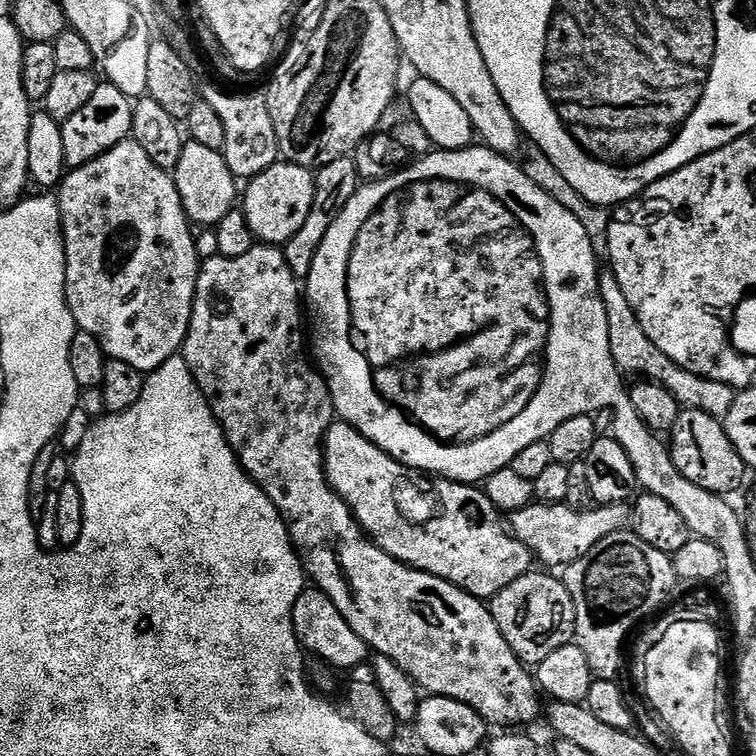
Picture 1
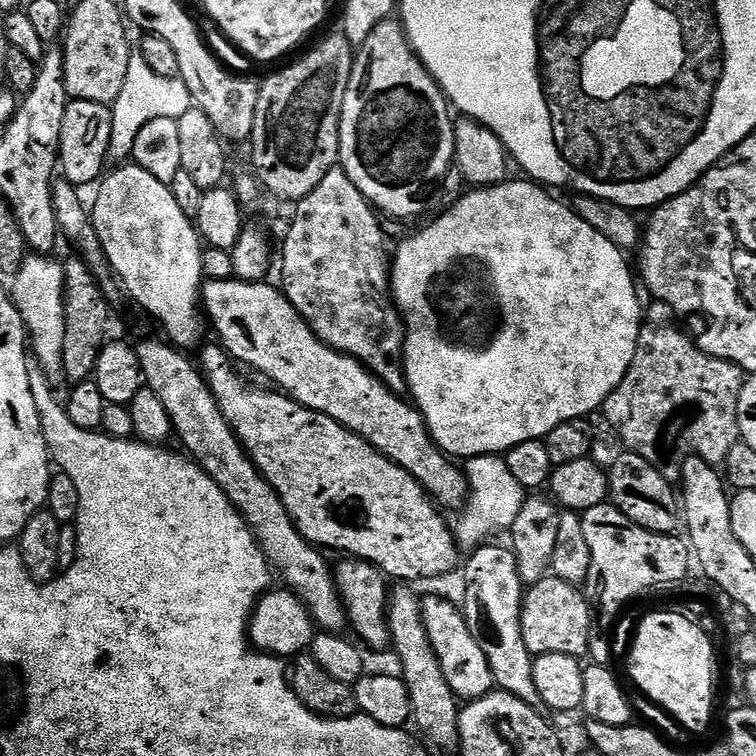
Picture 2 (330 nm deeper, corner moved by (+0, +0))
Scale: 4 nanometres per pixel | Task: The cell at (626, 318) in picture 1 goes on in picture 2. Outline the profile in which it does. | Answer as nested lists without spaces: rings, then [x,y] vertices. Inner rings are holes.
[[[659,302],[649,305],[642,316],[634,362],[630,362],[630,370],[626,370],[622,382],[618,382],[615,390],[604,400],[602,415],[608,419],[609,426],[620,435],[623,447],[642,458],[652,460],[652,440],[661,440],[668,447],[668,452],[662,453],[661,461],[659,460],[665,469],[675,469],[680,461],[693,455],[701,457],[710,465],[723,465],[730,448],[741,439],[737,406],[746,383],[745,373],[736,364],[716,359],[701,351],[693,337],[687,336],[676,325],[678,320],[670,306]]]

